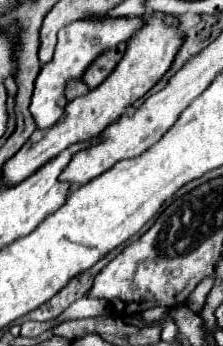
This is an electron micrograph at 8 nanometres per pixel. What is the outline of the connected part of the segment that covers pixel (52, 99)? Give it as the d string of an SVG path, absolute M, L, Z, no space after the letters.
M105 18L105 20L75 20L67 26L63 26L57 34L57 46L55 56L49 64L45 64L35 80L35 90L31 98L31 114L37 130L45 130L57 124L57 120L63 116L65 104L59 104L63 98L63 90L69 78L79 80L85 68L105 50L115 48L115 44L129 40L129 36L139 30L143 24L141 18Z

